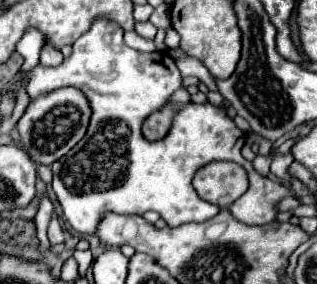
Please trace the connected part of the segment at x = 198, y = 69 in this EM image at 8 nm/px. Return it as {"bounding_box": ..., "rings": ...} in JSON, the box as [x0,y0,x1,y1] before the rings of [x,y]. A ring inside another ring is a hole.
{"bounding_box":[178,56,216,90],"rings":[[[192,56],[182,58],[182,60],[178,60],[178,70],[182,72],[182,76],[196,76],[196,78],[200,78],[208,86],[208,90],[216,90],[214,78],[210,76],[210,72],[206,70],[206,66],[200,60],[196,60]]]}

